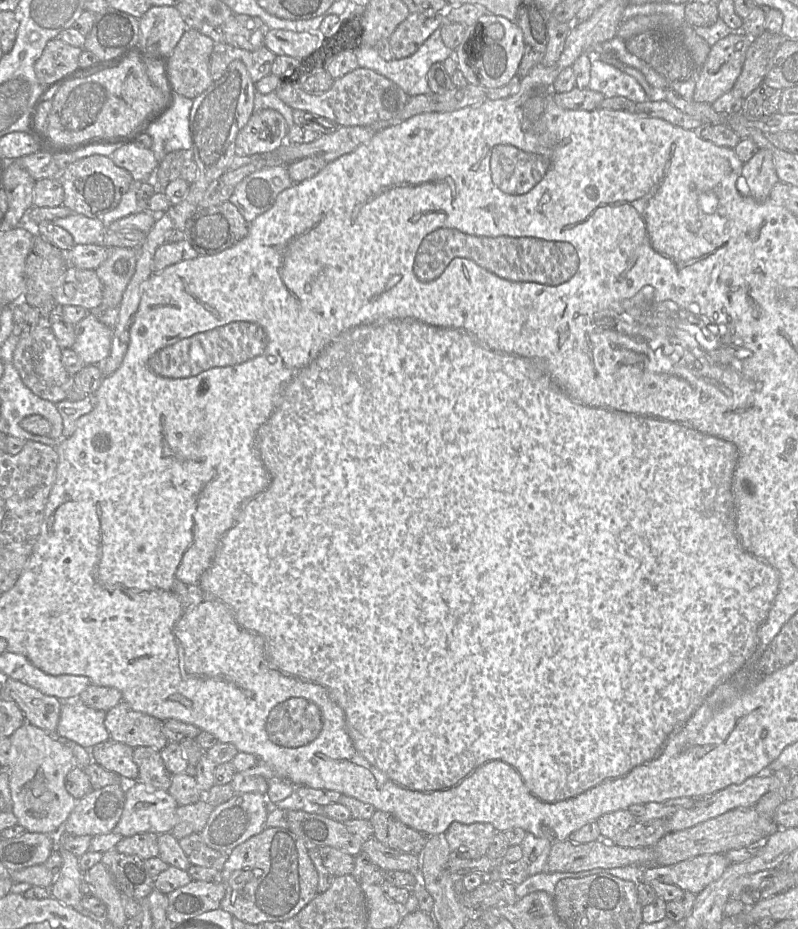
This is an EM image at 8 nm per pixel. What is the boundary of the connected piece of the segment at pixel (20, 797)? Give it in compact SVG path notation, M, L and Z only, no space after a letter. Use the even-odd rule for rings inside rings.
M24 723L12 734L11 745L17 751L17 758L9 769L12 812L17 823L28 832L59 834L77 802L65 787L67 774L76 767L71 750L56 736L30 723Z

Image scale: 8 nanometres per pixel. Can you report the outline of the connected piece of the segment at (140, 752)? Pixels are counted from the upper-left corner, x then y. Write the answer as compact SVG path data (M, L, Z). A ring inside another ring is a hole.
M137 747L133 750L133 760L139 771L138 781L151 789L169 790L173 775L165 767L159 751Z

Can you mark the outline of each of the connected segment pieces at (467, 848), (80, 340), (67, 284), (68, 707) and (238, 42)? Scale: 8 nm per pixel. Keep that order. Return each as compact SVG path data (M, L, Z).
M453 822L444 835L452 854L464 859L478 859L486 855L496 832L495 827L486 822Z
M93 314L74 326L75 342L72 349L84 365L98 365L110 354L112 330Z
M69 266L62 283L55 290L55 302L59 307L75 305L88 311L102 304L102 284L95 270L83 270Z
M78 698L74 700L64 700L60 711L56 734L90 751L95 745L109 739L109 733L104 725L105 716L105 711L89 708Z
M232 14L219 27L224 43L248 51L265 46L265 37L269 30L259 17L245 14Z

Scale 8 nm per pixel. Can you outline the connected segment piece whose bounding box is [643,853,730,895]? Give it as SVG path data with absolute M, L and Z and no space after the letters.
M725 854L701 855L668 866L648 865L644 869L643 881L649 884L653 880L673 884L684 892L697 895L719 879L729 866Z

